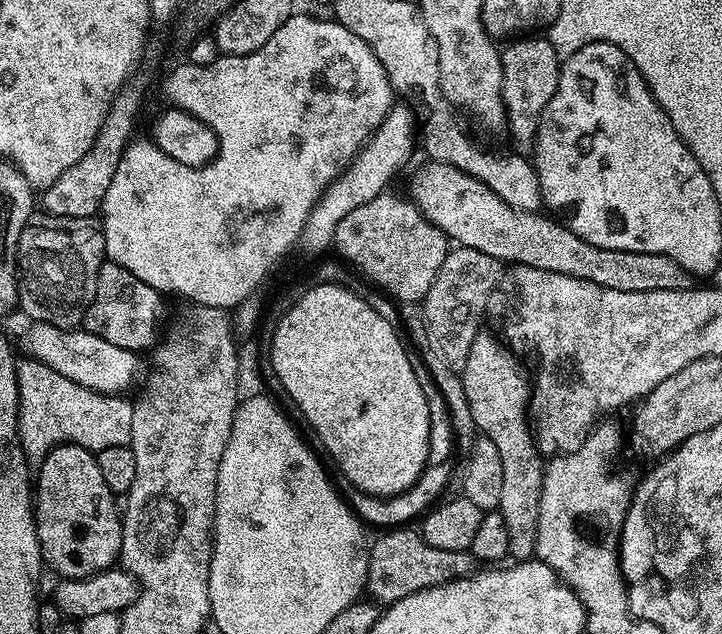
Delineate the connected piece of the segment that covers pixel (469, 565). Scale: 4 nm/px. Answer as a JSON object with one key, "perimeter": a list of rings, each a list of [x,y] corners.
{"perimeter":[[[400,526],[388,530],[376,545],[371,545],[368,554],[368,578],[366,592],[373,601],[387,606],[414,594],[423,588],[433,588],[445,584],[447,580],[458,580],[477,571],[478,561],[471,551],[440,550],[424,541],[419,531]]]}

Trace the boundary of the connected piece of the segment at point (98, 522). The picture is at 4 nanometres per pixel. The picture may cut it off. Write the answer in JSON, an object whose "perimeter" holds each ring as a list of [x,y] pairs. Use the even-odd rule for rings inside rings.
{"perimeter":[[[60,444],[49,451],[38,465],[38,471],[40,473],[34,476],[34,515],[43,563],[47,567],[49,564],[57,572],[57,577],[70,580],[107,572],[117,563],[120,554],[122,516],[118,511],[117,497],[110,486],[106,486],[98,470],[95,455],[81,445]]]}

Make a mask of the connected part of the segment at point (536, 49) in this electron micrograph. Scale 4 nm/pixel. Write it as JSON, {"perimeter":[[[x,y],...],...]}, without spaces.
{"perimeter":[[[532,34],[527,38],[516,38],[507,49],[501,51],[502,62],[502,98],[504,110],[510,124],[522,131],[531,133],[537,127],[541,112],[556,93],[561,57],[556,55],[554,46],[546,38],[539,40],[539,35]]]}

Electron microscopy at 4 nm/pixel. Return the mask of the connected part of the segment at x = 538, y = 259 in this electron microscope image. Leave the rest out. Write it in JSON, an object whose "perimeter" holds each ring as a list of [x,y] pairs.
{"perimeter":[[[427,162],[412,176],[407,191],[426,219],[461,248],[482,250],[490,258],[534,266],[594,282],[610,290],[682,290],[693,287],[694,277],[666,254],[599,248],[574,234],[559,219],[519,212],[494,194],[480,180],[449,164]]]}

